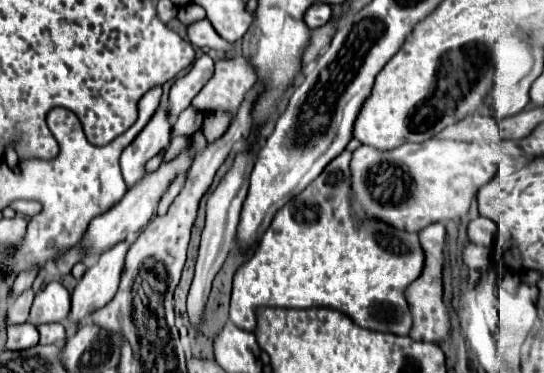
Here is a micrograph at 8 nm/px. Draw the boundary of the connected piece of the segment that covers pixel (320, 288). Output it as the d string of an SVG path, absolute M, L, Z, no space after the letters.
M333 163L295 199L283 205L271 223L275 233L265 233L257 253L237 269L233 279L233 295L231 295L231 321L245 331L253 331L257 327L257 309L259 307L295 307L295 309L311 309L311 307L331 307L345 315L349 315L357 325L371 331L389 331L395 335L409 335L413 319L411 307L405 297L405 289L423 273L425 253L419 245L419 237L415 233L415 249L407 255L387 253L379 243L367 233L367 227L355 219L351 199L339 187L329 183L329 177L337 177L347 173L347 167L335 167Z

